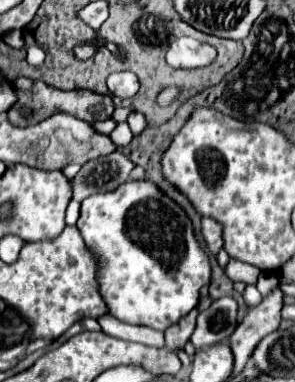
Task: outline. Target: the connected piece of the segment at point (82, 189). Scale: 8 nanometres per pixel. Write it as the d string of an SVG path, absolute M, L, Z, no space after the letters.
M120 151L86 161L80 167L80 173L70 179L72 201L84 201L88 195L116 189L128 181L128 173L132 169L134 163L128 161L128 157L124 157Z

